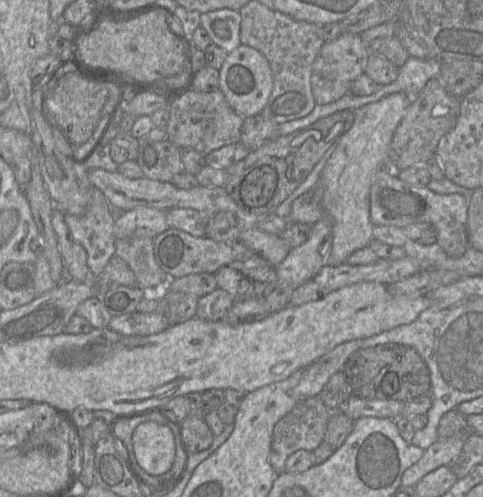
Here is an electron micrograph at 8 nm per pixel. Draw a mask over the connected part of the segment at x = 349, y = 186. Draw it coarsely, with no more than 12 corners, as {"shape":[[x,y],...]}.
{"shape":[[412,101],[356,109],[316,191],[329,265],[368,246],[371,185]]}

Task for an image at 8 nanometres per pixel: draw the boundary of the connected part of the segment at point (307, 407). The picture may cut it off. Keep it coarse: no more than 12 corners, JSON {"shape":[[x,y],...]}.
{"shape":[[300,398],[275,424],[269,462],[277,474],[300,449],[324,441],[331,414]]}

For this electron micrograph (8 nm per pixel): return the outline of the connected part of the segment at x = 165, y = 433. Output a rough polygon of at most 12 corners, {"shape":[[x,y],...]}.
{"shape":[[147,421],[133,431],[131,467],[151,478],[175,461],[172,424]]}

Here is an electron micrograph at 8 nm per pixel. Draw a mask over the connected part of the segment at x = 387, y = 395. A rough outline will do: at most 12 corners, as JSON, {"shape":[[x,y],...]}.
{"shape":[[412,347],[358,349],[343,366],[351,395],[408,402],[430,395]]}

